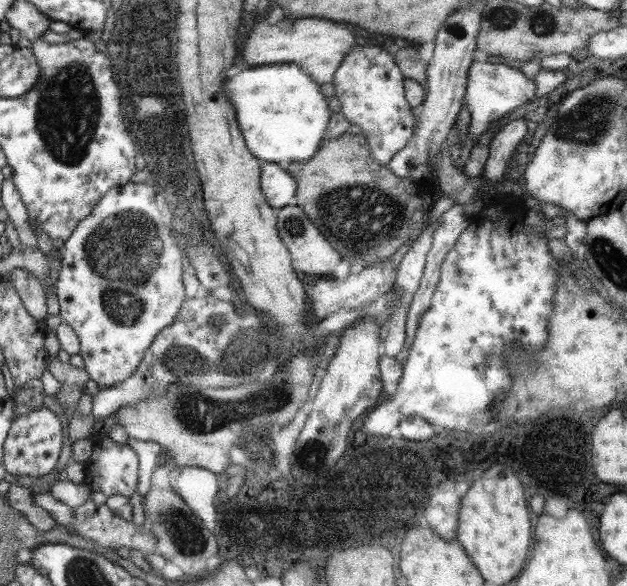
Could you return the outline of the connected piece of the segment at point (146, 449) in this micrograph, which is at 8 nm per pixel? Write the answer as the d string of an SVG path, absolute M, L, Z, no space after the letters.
M131 437L127 440L129 448L138 458L138 478L136 492L142 497L150 489L149 478L157 464L157 456L161 454L161 447L153 442L143 442Z

